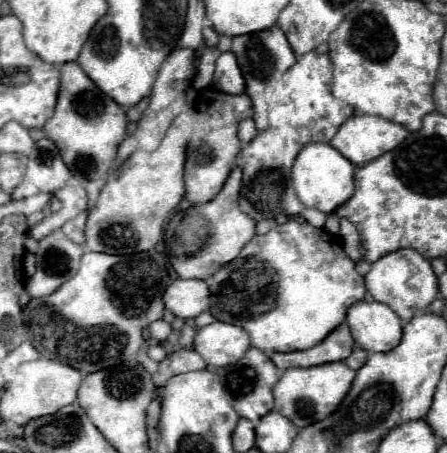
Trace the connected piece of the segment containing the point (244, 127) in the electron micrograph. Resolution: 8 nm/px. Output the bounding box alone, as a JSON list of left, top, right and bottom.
[238,118,258,142]

